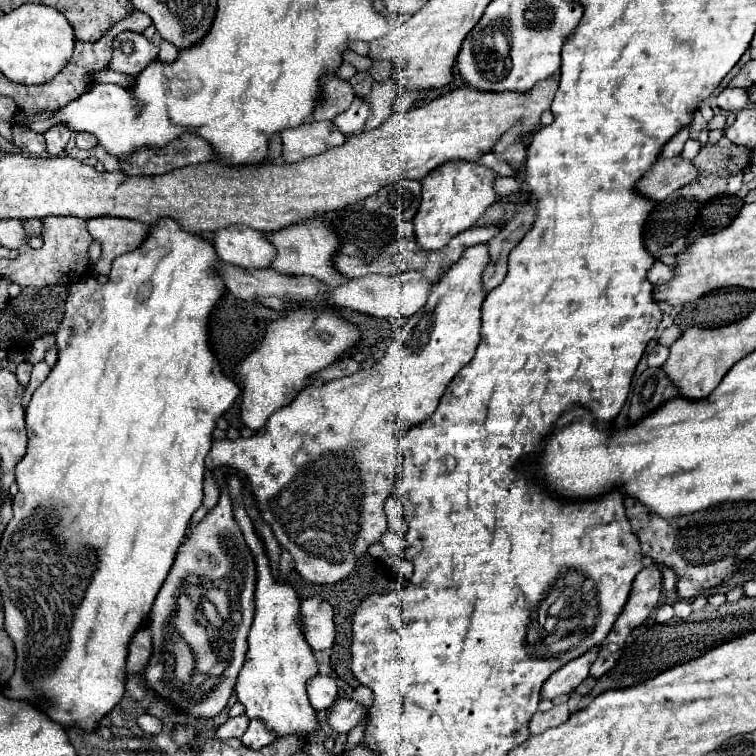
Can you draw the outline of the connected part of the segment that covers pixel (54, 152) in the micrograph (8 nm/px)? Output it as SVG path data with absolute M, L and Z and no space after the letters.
M53 126L53 130L47 130L45 140L47 140L49 156L61 156L69 138L71 138L71 130L65 126Z

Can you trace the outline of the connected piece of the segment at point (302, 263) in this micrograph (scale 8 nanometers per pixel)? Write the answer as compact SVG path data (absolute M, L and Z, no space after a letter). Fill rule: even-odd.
M313 218L299 224L293 224L289 228L283 228L275 234L269 234L267 238L271 240L271 244L277 248L277 258L273 262L273 268L283 272L283 274L307 274L307 276L315 276L321 282L325 282L327 286L339 286L343 282L347 282L347 278L343 278L331 262L331 256L335 254L335 248L339 246L339 238L335 236L335 232L331 230L331 222L329 218Z

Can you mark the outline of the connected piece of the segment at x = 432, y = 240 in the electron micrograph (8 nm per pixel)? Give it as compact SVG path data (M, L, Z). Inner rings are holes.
M447 162L433 170L423 180L421 206L413 218L415 240L421 250L435 252L443 248L455 234L469 230L481 218L481 214L497 200L493 192L495 172L491 168L473 162Z

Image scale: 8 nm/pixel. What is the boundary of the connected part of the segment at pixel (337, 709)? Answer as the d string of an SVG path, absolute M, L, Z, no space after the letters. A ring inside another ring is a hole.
M339 698L327 712L327 724L335 734L347 734L353 730L363 718L367 716L367 710L359 706L355 700Z

